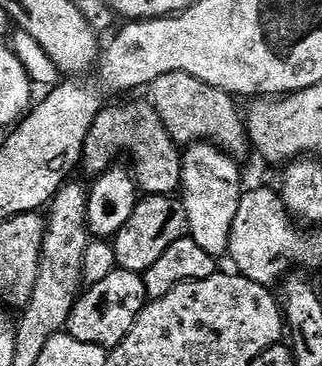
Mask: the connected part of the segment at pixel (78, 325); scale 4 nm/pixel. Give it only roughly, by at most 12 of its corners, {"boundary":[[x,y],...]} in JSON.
{"boundary":[[142,274],[87,287],[66,334],[114,349],[148,302]]}

